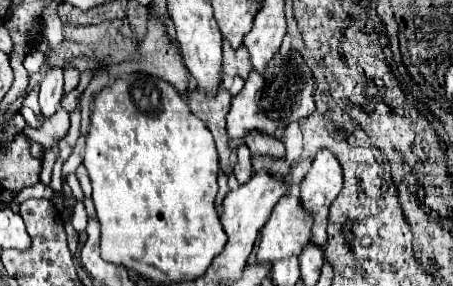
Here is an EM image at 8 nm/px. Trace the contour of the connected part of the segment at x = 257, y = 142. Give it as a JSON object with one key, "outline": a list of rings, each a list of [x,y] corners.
{"outline":[[[248,135],[246,145],[252,155],[270,155],[270,157],[278,157],[278,159],[286,157],[284,143],[274,139],[272,135]]]}

